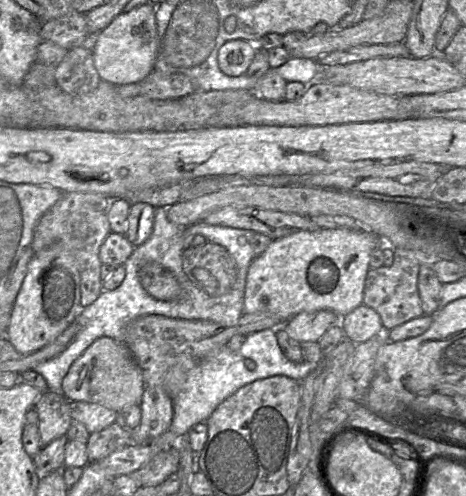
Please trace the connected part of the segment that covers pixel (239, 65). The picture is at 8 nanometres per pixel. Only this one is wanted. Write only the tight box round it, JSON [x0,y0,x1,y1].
[219,39,256,76]

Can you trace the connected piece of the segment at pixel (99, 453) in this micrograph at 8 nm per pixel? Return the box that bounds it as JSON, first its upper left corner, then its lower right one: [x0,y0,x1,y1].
[86,422,131,462]

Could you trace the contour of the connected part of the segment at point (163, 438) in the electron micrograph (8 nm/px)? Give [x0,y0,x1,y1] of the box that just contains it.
[147,329,317,446]

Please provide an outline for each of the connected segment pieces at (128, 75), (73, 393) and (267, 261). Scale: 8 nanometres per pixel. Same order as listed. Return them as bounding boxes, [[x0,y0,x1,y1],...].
[[92,3,157,85],[62,337,145,413],[244,229,386,322]]

